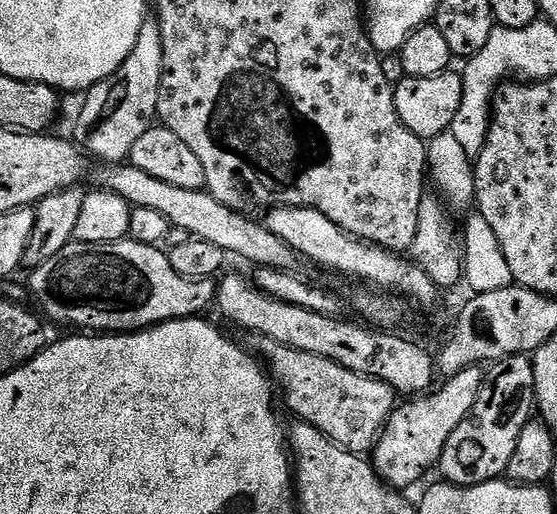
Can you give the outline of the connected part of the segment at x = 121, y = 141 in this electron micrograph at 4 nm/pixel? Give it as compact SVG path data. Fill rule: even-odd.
M149 17L139 29L139 38L135 40L135 49L131 49L127 61L123 61L123 65L119 65L119 69L115 69L115 73L111 73L111 77L99 81L95 86L89 88L84 96L85 104L81 107L81 116L77 119L77 127L85 134L83 147L92 158L94 155L95 158L102 159L105 165L121 165L128 160L129 151L135 145L135 141L139 141L139 137L143 137L143 133L147 133L147 129L154 126L157 119L159 81L162 77L163 37L156 18Z

